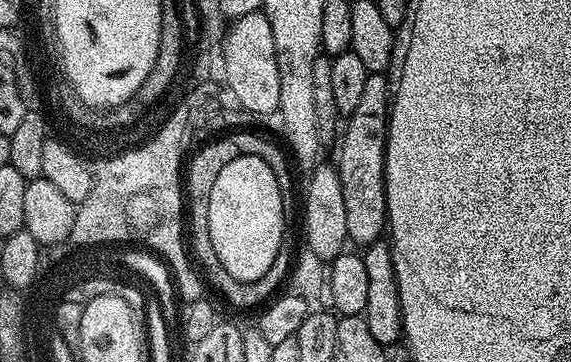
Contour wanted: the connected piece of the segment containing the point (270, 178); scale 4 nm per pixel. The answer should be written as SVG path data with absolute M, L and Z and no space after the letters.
M238 153L223 171L215 178L215 187L211 187L209 200L209 234L211 247L215 247L215 255L219 255L219 263L229 265L229 273L237 273L238 279L251 279L257 273L265 273L269 269L269 261L273 261L273 253L277 253L277 237L281 237L281 216L287 213L285 197L281 194L282 178L267 167L263 160L255 155Z

